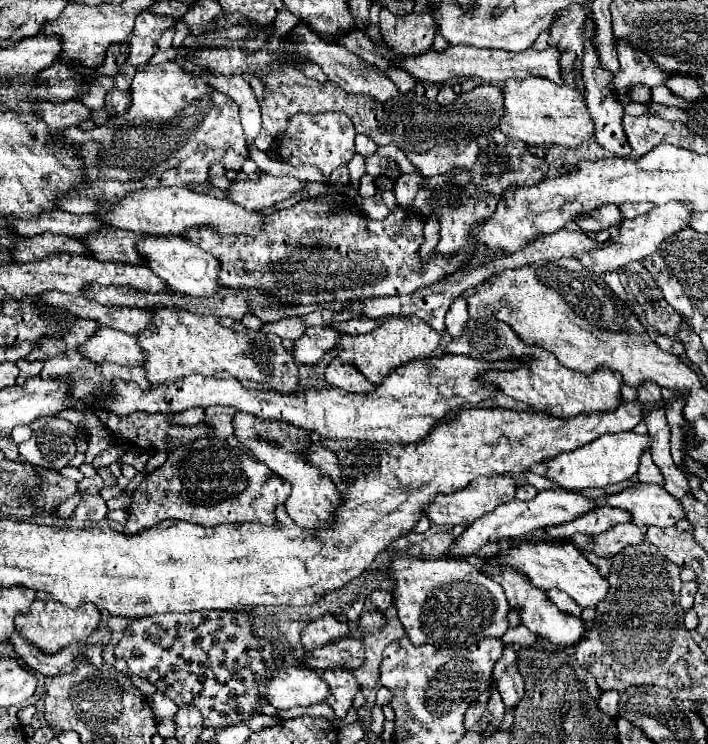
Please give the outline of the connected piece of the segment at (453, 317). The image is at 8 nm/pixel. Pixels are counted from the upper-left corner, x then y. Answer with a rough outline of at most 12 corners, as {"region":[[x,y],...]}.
{"region":[[457,297],[447,311],[451,337],[461,337],[467,325],[467,301]]}

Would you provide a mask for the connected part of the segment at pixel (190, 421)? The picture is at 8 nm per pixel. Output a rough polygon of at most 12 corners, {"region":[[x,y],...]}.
{"region":[[195,407],[177,413],[175,421],[197,425],[205,419],[205,409]]}

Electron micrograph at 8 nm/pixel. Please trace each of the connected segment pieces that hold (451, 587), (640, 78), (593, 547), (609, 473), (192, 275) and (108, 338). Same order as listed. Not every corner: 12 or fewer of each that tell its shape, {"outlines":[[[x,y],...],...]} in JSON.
{"outlines":[[[395,559],[413,645],[509,629],[499,583],[463,559]],[[629,41],[617,43],[621,69],[613,85],[627,103],[631,85],[663,85],[673,73],[661,73],[653,59]],[[621,523],[605,533],[573,535],[567,543],[613,557],[643,541],[647,527]],[[613,433],[547,461],[565,489],[637,475],[651,435]],[[179,235],[137,251],[171,289],[221,297],[217,259]],[[101,327],[81,349],[91,361],[139,367],[133,335]]]}

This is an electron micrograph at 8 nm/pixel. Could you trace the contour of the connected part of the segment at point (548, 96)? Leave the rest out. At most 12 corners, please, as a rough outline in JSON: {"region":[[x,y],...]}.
{"region":[[573,51],[563,85],[505,81],[501,131],[525,145],[575,149],[593,119],[575,85]]}

